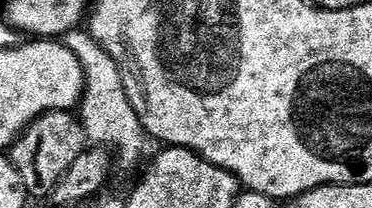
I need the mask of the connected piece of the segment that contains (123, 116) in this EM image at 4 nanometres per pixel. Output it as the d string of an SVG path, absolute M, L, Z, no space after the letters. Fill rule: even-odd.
M72 31L66 34L65 43L70 49L75 50L79 56L79 61L83 64L85 74L85 96L81 102L81 120L83 130L87 132L88 142L110 151L123 165L135 165L139 161L139 156L143 153L143 141L145 134L143 132L143 119L138 108L131 106L131 97L127 94L127 89L123 86L123 77L119 74L119 65L111 58L112 54L104 49L102 45L97 44L91 38L90 32Z

